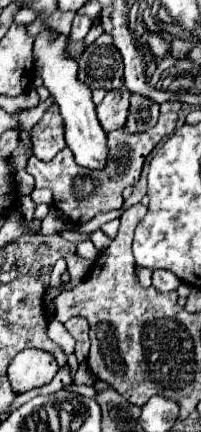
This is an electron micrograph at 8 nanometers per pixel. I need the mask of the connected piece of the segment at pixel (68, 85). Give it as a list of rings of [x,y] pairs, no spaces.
[[[52,29],[40,33],[34,45],[34,61],[36,71],[44,81],[44,87],[52,93],[54,101],[60,107],[64,125],[66,125],[66,145],[76,157],[76,163],[86,169],[104,169],[108,161],[108,145],[106,145],[106,131],[98,125],[96,105],[92,103],[92,91],[88,85],[78,81],[78,63],[66,57],[66,43],[68,37],[60,35],[52,39]]]

